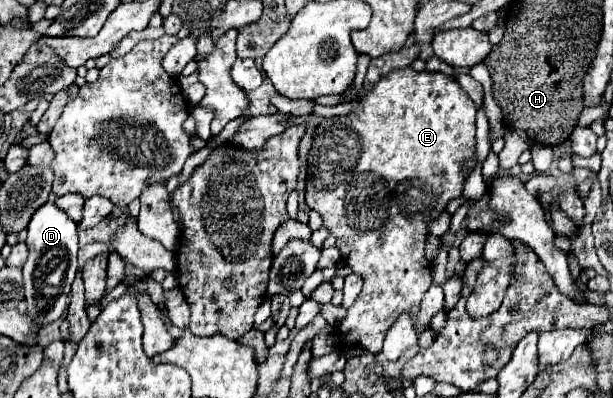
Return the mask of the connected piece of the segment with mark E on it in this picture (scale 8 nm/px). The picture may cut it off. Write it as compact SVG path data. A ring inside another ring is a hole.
M400 68L400 70L392 70L386 76L382 76L366 94L364 98L360 98L360 104L356 110L348 112L346 116L334 116L334 118L324 118L314 132L314 140L312 140L312 148L308 154L308 176L306 176L306 204L310 210L316 210L322 214L324 218L324 226L338 238L338 248L342 252L342 258L346 260L346 264L364 278L364 286L360 296L356 298L354 306L348 310L348 316L342 320L342 324L338 324L338 332L340 332L340 340L344 340L344 344L362 344L366 350L370 352L380 352L382 350L382 342L386 332L390 330L390 326L396 322L396 318L402 312L408 312L412 318L418 314L420 310L420 302L422 296L426 294L426 290L432 284L432 272L430 272L430 260L424 254L424 244L428 238L428 224L430 220L438 218L448 200L452 198L460 198L462 194L462 186L464 186L464 178L462 178L462 164L466 158L472 158L474 154L474 146L476 146L476 106L470 100L470 96L458 86L458 82L452 76L446 76L442 72L416 72L414 68Z

